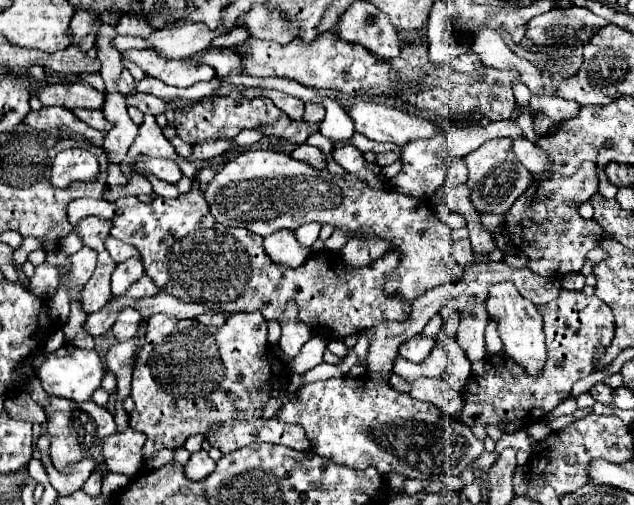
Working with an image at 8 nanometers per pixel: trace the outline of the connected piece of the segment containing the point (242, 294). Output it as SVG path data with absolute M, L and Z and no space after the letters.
M197 178L193 180L191 190L187 194L179 194L177 198L169 200L169 198L157 196L149 204L143 204L137 198L119 198L117 206L121 214L113 218L111 234L127 244L133 244L141 252L147 276L167 294L183 302L197 302L197 304L205 304L213 310L223 310L223 312L261 312L263 318L269 322L269 320L279 320L289 298L295 298L299 306L301 322L309 326L313 336L323 338L323 340L343 340L383 320L403 322L411 312L411 304L407 300L401 300L401 296L387 296L383 292L385 278L399 264L397 252L389 250L375 262L367 266L359 266L359 268L349 266L335 252L329 252L329 250L311 254L299 268L287 268L283 264L275 264L267 256L261 236L245 228L227 228L223 224L217 224L217 220L213 220L205 204L203 192L199 190Z

